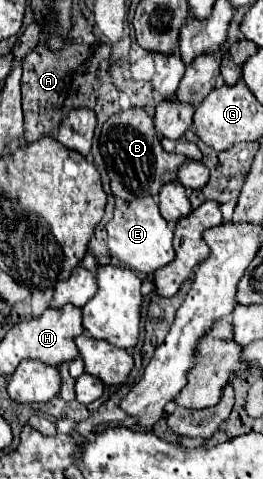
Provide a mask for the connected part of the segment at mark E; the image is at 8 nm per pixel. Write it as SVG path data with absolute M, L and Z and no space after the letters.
M142 197L136 201L116 201L114 207L114 217L110 223L106 223L106 233L108 233L108 247L110 251L128 267L152 275L156 269L162 265L168 265L170 259L174 259L174 247L172 247L172 237L174 231L170 229L168 221L158 211L158 203L154 197Z

